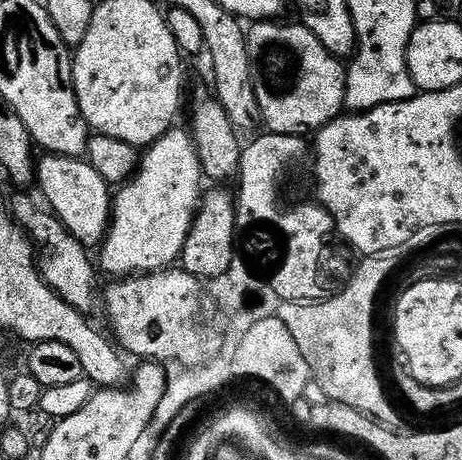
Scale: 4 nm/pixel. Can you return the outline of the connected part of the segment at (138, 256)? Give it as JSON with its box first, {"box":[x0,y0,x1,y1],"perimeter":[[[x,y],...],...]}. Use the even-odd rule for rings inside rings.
{"box":[97,127,205,277],"perimeter":[[[179,127],[168,128],[164,136],[146,145],[147,153],[138,157],[133,175],[114,193],[107,234],[97,248],[98,267],[102,271],[104,268],[108,277],[153,272],[174,265],[179,259],[199,206],[199,183],[205,180],[191,133],[186,127]]]}

